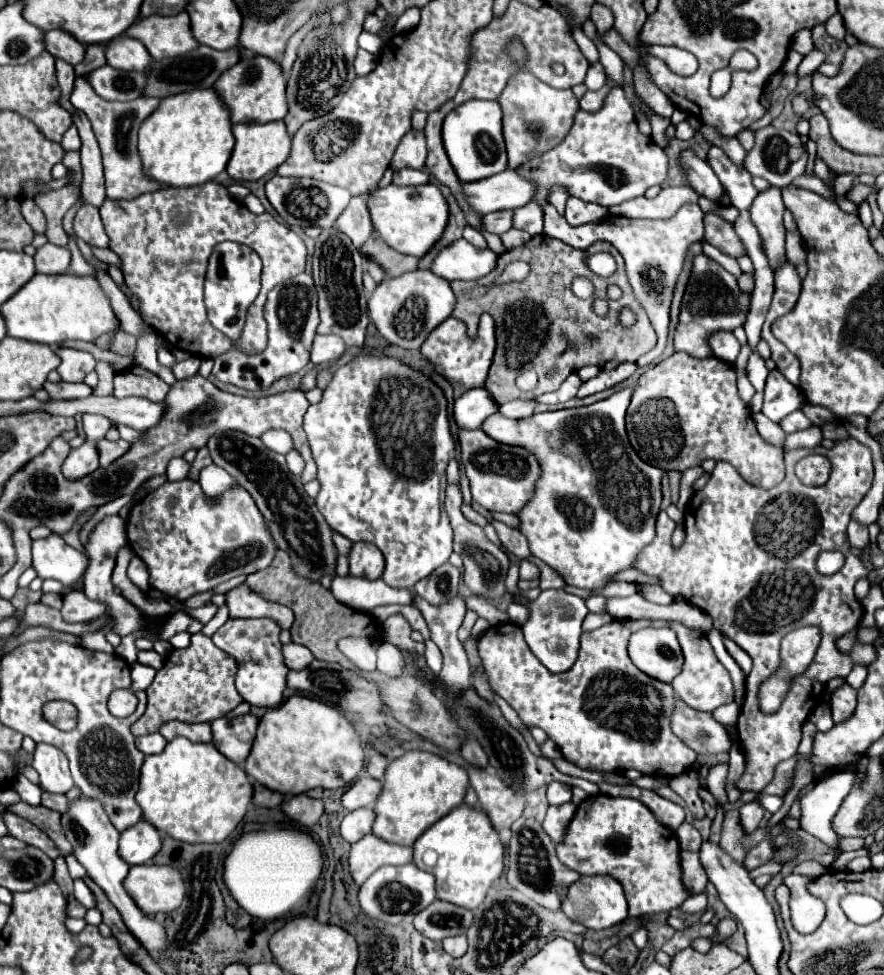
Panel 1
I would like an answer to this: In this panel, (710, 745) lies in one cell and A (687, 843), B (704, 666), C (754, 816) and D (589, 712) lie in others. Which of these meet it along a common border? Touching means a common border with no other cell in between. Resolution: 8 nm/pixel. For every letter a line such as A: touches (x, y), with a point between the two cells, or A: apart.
A: apart
B: touches (693, 707)
C: apart
D: touches (676, 735)

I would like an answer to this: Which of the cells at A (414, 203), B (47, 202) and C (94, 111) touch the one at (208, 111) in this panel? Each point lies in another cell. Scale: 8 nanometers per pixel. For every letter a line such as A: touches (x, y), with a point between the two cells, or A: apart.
A: apart
B: apart
C: touches (139, 152)

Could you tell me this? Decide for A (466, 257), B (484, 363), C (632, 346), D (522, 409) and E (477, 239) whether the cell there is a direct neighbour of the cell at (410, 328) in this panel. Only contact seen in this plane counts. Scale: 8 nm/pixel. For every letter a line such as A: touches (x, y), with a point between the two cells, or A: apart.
A: touches (439, 275)
B: touches (433, 329)
C: touches (455, 296)
D: apart
E: apart

